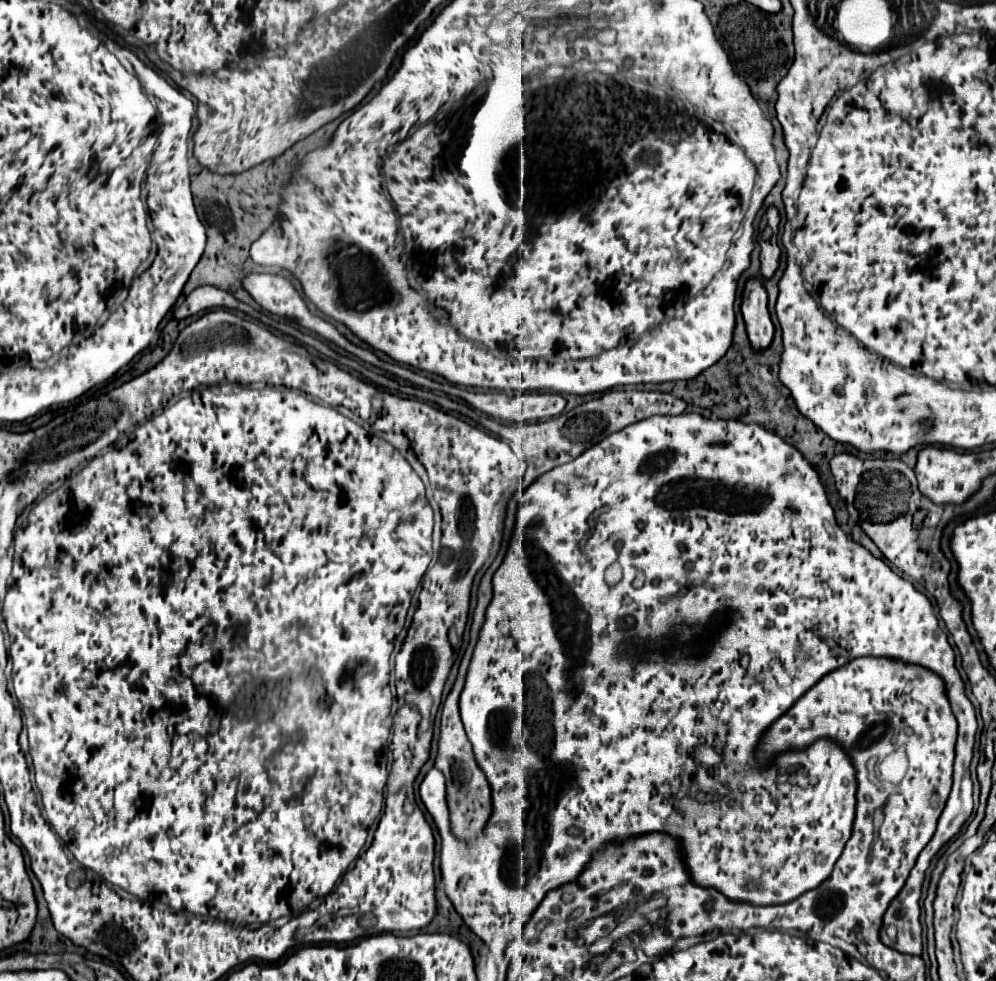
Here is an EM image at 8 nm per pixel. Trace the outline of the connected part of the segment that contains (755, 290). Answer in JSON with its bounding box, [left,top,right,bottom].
[741,279,775,351]

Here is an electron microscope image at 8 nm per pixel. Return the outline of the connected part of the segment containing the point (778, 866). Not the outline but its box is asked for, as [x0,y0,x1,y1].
[419,413,977,957]

